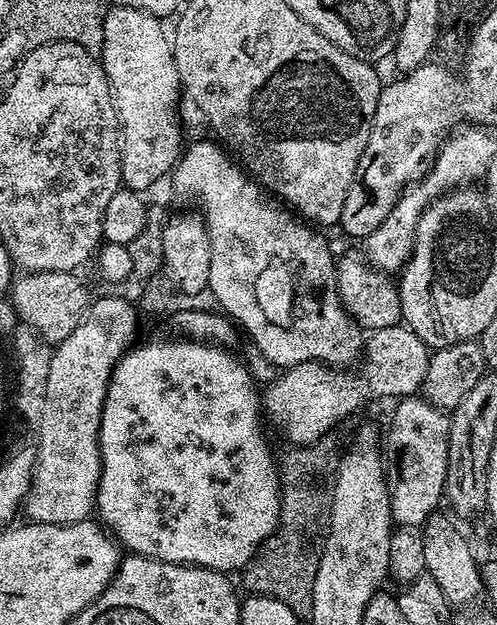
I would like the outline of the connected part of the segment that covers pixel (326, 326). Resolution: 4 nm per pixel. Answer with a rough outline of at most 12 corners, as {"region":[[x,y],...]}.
{"region":[[223,145],[170,175],[201,206],[217,307],[277,368],[366,338],[327,240]]}

